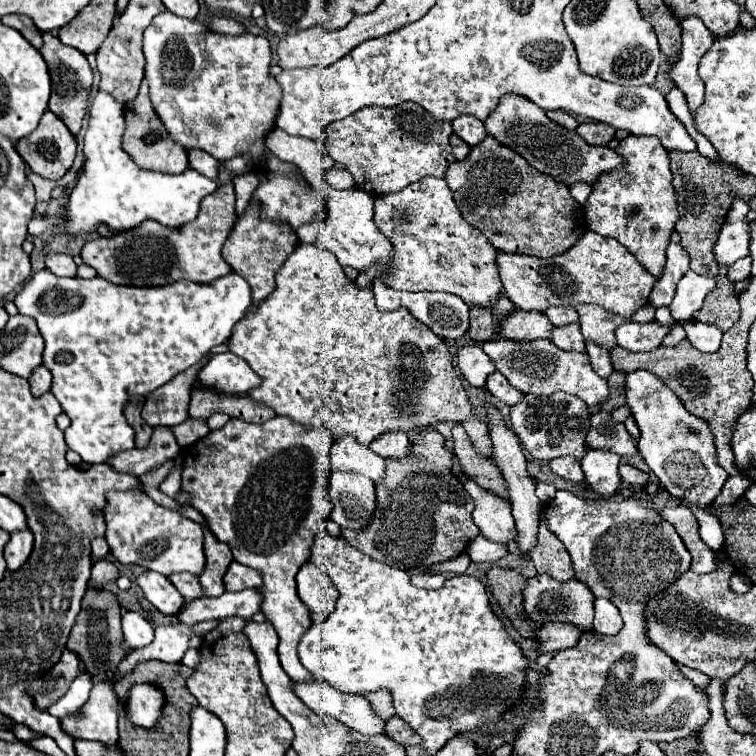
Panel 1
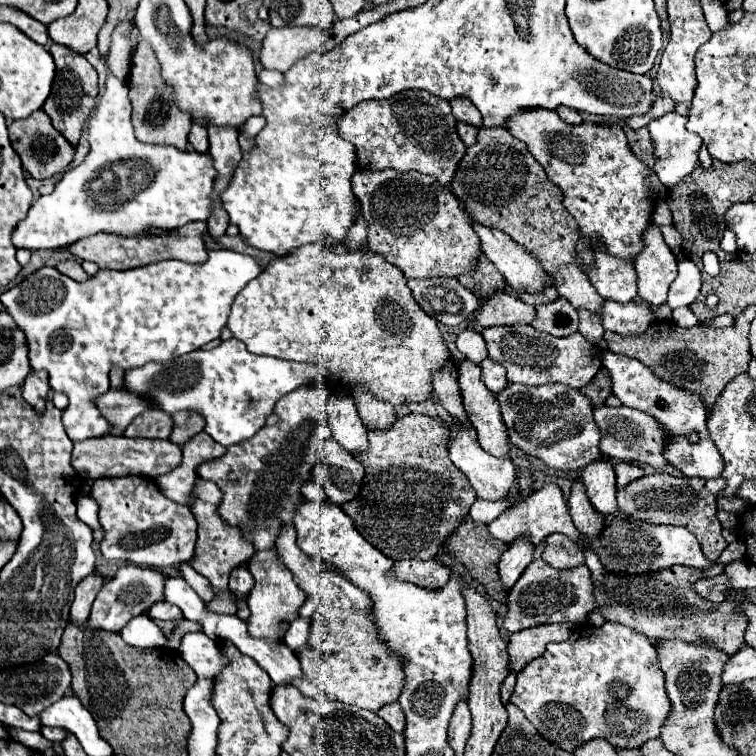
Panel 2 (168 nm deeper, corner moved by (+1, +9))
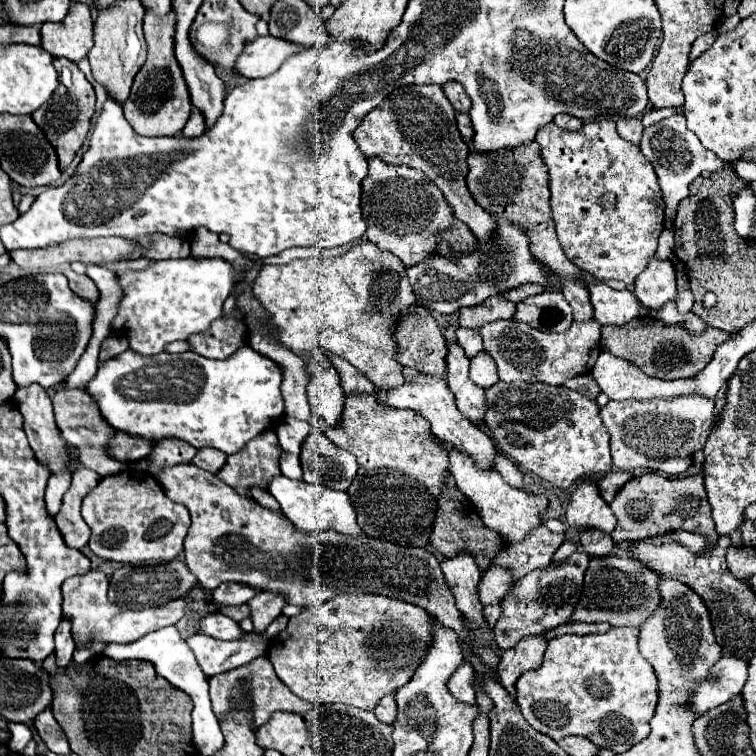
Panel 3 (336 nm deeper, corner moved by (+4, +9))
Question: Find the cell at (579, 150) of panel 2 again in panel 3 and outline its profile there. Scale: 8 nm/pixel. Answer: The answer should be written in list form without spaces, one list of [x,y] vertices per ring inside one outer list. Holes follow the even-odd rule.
[[[600,120],[600,122],[592,122],[592,124],[584,124],[578,132],[566,132],[564,128],[558,128],[556,124],[546,124],[538,130],[536,142],[540,144],[540,156],[542,162],[548,166],[548,176],[550,176],[550,204],[552,204],[552,214],[554,214],[554,224],[556,224],[556,232],[558,232],[558,240],[562,244],[564,254],[568,256],[568,260],[572,260],[580,270],[590,272],[596,280],[622,280],[624,284],[632,284],[634,278],[646,268],[648,258],[656,252],[658,248],[658,238],[664,230],[664,200],[662,200],[662,192],[660,186],[656,182],[656,172],[652,168],[652,164],[644,158],[644,154],[640,152],[638,146],[622,140],[616,132],[616,124],[610,120]]]

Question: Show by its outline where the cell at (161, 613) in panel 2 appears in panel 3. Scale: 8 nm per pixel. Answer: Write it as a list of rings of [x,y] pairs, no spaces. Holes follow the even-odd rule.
[[[90,570],[82,576],[72,576],[62,584],[62,596],[64,596],[64,616],[72,622],[72,636],[76,642],[80,640],[104,640],[104,642],[118,642],[128,644],[132,640],[138,640],[140,636],[160,630],[164,626],[172,626],[180,620],[184,612],[182,600],[172,600],[162,606],[152,606],[144,610],[118,610],[114,604],[106,598],[108,592],[108,576],[98,570]]]

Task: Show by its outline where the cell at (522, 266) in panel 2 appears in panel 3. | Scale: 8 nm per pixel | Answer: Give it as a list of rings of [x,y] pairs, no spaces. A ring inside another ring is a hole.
[[[404,86],[394,90],[380,106],[364,116],[352,136],[366,158],[378,156],[388,164],[404,164],[424,172],[444,192],[448,204],[454,208],[454,216],[458,216],[478,240],[490,240],[496,234],[492,216],[474,202],[466,188],[466,158],[470,150],[456,128],[454,108],[440,86]]]

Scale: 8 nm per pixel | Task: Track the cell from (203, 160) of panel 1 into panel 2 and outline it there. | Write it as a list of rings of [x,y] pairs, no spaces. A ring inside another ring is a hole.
[[[193,122],[191,132],[189,132],[189,144],[193,146],[195,152],[201,152],[201,154],[207,152],[207,144],[209,144],[207,142],[207,130],[201,122]]]

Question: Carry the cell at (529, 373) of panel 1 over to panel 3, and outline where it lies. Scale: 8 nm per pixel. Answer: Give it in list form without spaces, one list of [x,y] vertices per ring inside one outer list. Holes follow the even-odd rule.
[[[498,320],[484,324],[480,328],[484,338],[484,350],[496,360],[498,376],[502,382],[544,382],[552,386],[562,386],[568,378],[588,374],[600,354],[600,324],[590,322],[572,322],[568,332],[548,334],[530,328],[518,320]]]

